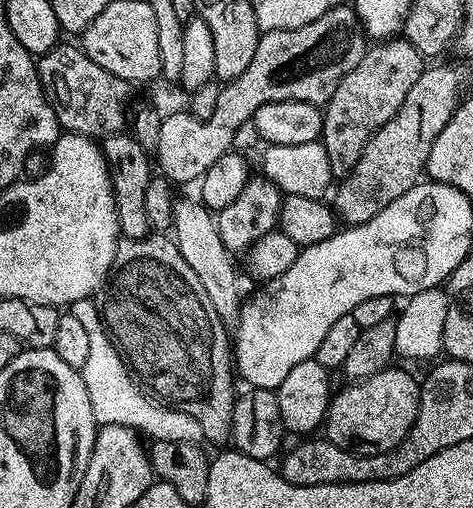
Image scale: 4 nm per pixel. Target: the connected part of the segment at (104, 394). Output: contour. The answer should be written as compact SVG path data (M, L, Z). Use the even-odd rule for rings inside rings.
M96 300L77 301L71 305L71 312L87 330L87 363L83 363L79 372L87 387L87 399L91 399L91 411L98 426L122 425L128 429L136 429L138 434L146 438L149 436L153 441L167 443L196 445L205 441L203 427L199 427L198 421L191 419L191 415L174 409L168 404L158 403L152 396L149 398L141 394L142 386L135 380L121 350L117 348L116 341L109 336Z

